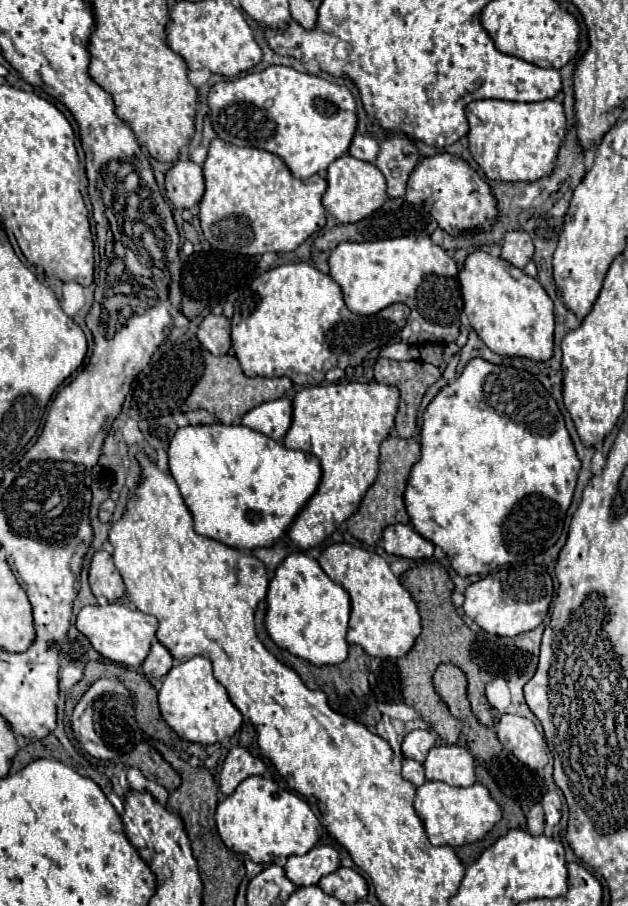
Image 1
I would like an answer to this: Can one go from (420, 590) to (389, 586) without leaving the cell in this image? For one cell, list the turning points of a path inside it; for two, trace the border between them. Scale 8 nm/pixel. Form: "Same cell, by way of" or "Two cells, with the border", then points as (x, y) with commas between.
Two cells, with the border (398, 658), (402, 658), (410, 652), (422, 630), (418, 606), (410, 592), (401, 584), (399, 576)

